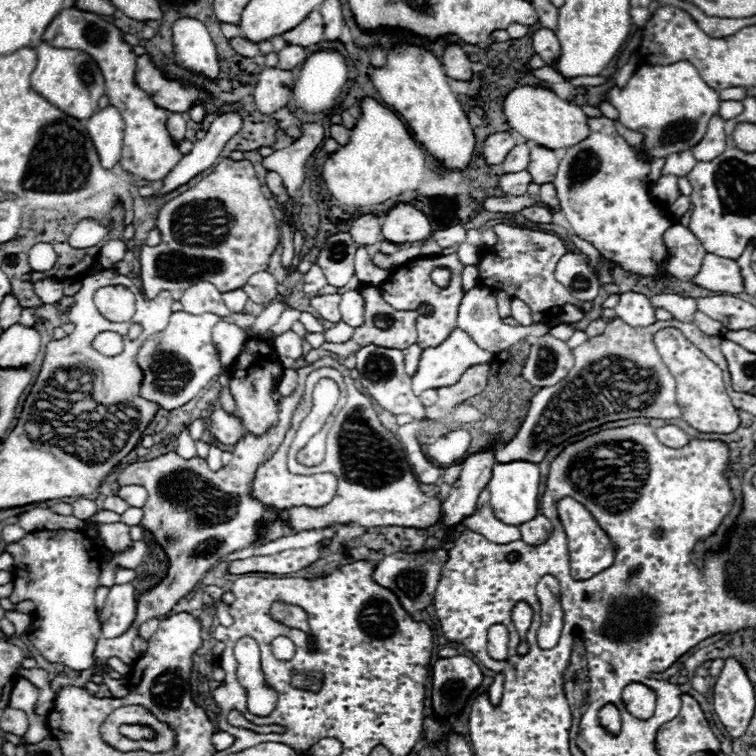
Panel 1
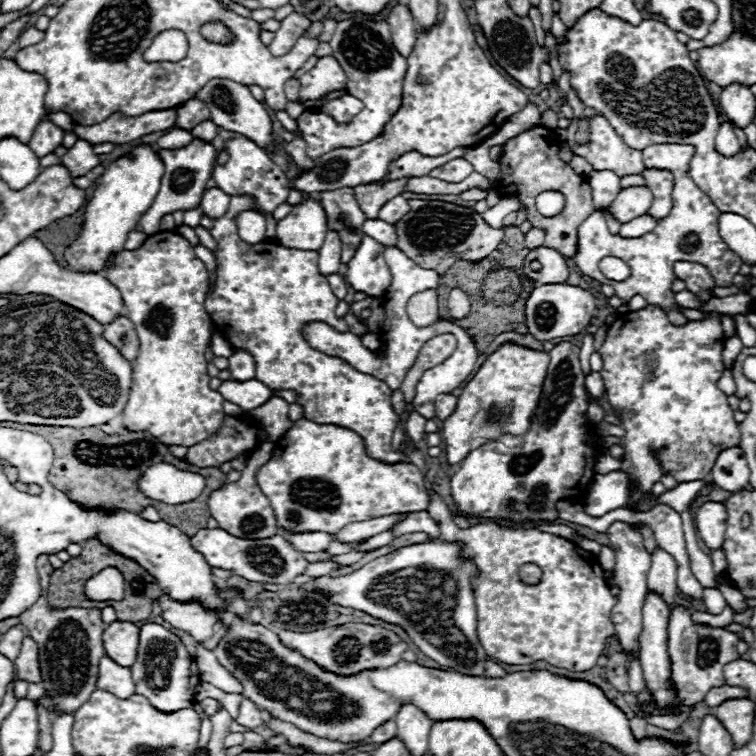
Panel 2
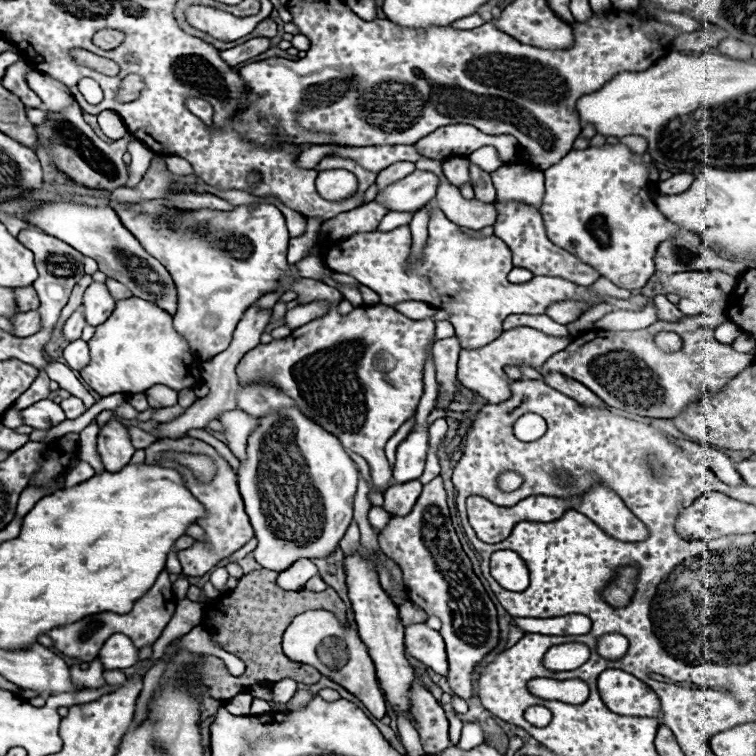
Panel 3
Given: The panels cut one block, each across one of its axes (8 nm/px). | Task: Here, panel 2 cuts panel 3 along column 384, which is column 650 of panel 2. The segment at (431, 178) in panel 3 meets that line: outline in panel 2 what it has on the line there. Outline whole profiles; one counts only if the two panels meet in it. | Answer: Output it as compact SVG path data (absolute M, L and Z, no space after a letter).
M630 186L622 188L616 200L610 204L610 210L618 222L630 222L648 212L652 206L652 190L648 186Z

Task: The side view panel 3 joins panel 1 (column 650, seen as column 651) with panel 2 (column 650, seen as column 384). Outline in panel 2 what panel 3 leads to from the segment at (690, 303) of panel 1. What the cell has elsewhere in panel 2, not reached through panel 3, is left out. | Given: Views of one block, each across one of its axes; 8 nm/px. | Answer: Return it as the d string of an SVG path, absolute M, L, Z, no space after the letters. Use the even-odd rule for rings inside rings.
M652 144L642 150L642 162L646 168L668 168L674 174L674 192L672 192L672 212L658 222L658 226L640 236L640 238L622 238L620 234L610 234L602 210L594 210L578 228L578 254L576 254L576 266L584 276L590 276L602 284L608 284L616 290L616 296L628 302L632 296L640 294L648 300L648 304L654 304L662 308L668 316L668 320L676 326L682 326L688 322L688 318L678 312L678 304L674 300L672 282L674 276L674 262L698 262L708 268L712 274L716 286L732 286L732 278L738 274L740 266L744 264L718 234L718 214L720 210L696 188L696 184L686 176L690 158L694 156L694 146L690 144ZM606 256L616 256L624 260L632 274L624 282L614 282L602 276L598 262Z

